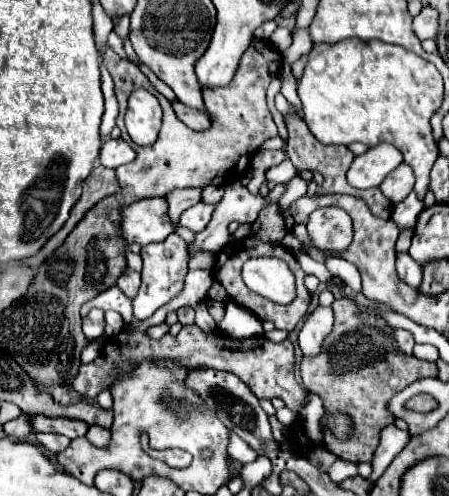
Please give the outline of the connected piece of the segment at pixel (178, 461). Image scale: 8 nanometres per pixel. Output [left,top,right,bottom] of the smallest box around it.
[141,434,192,468]

